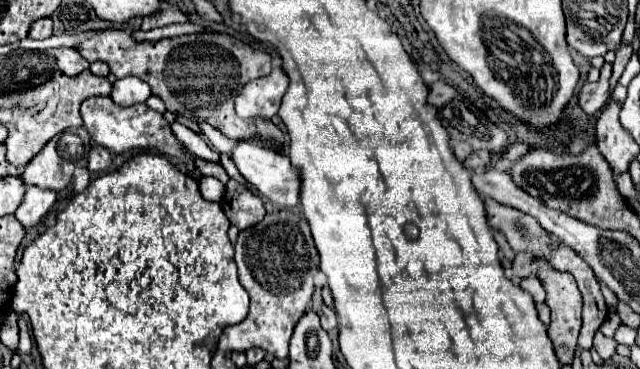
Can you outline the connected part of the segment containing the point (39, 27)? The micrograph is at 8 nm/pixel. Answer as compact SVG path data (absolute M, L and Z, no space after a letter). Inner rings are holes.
M40 18L40 20L36 20L36 22L30 26L28 36L30 36L30 38L36 38L36 40L44 40L44 38L52 36L52 20L50 20L50 18Z

